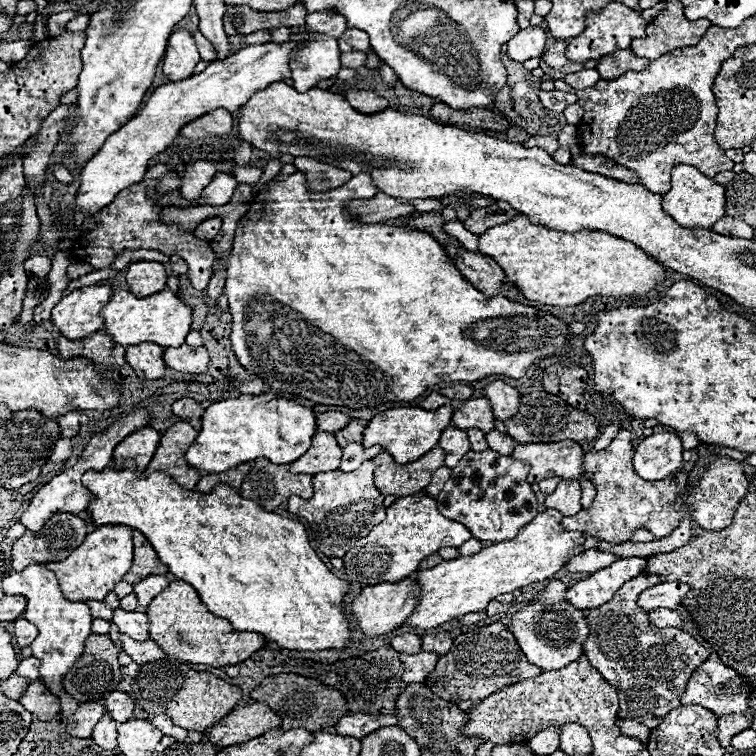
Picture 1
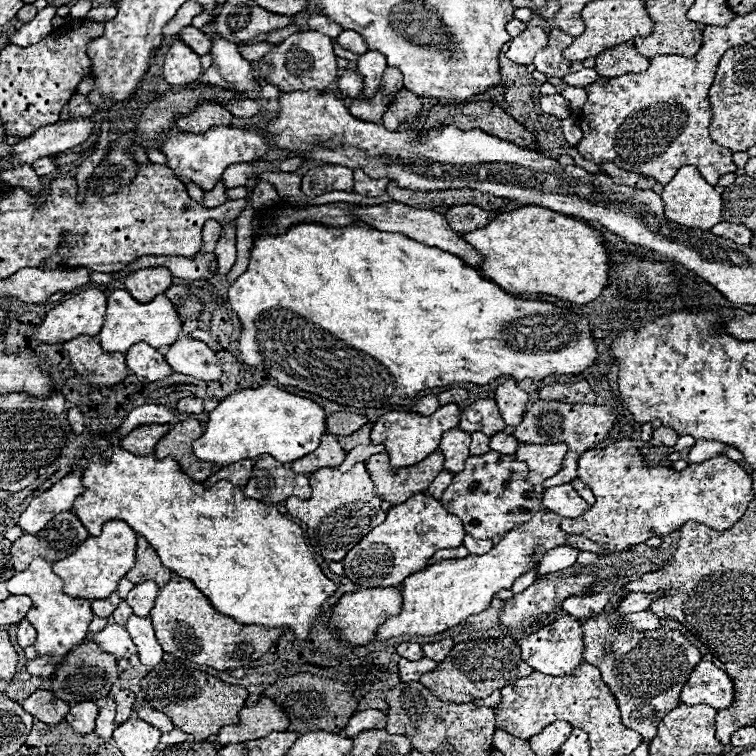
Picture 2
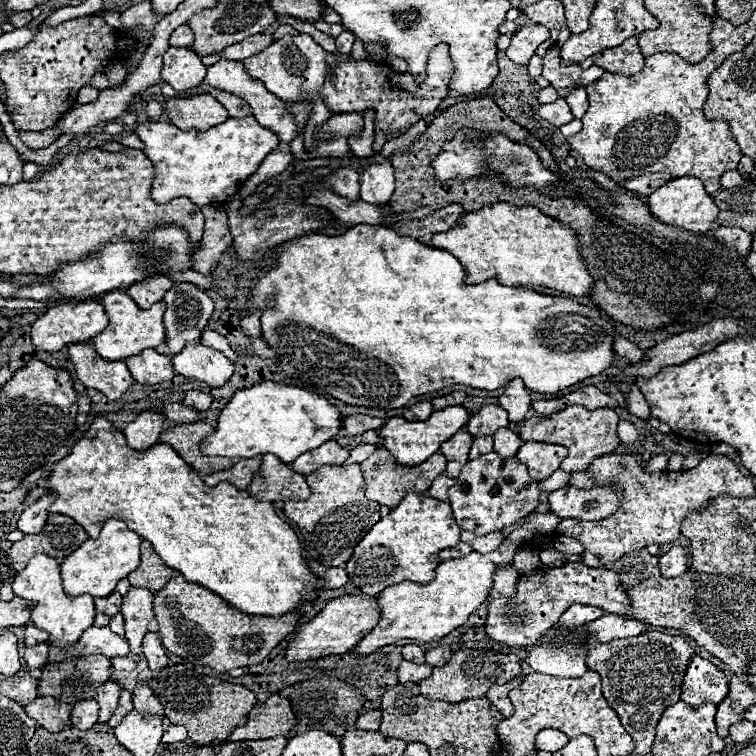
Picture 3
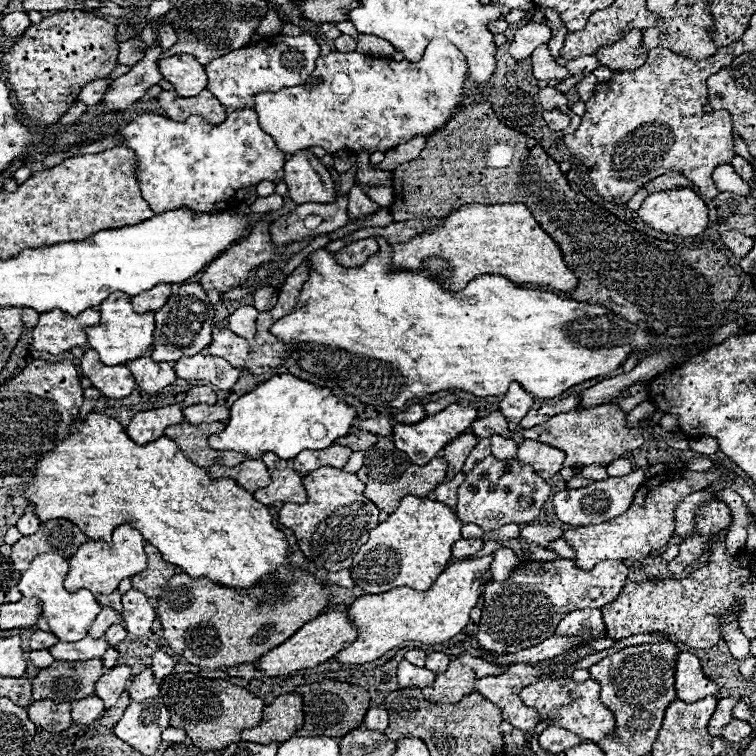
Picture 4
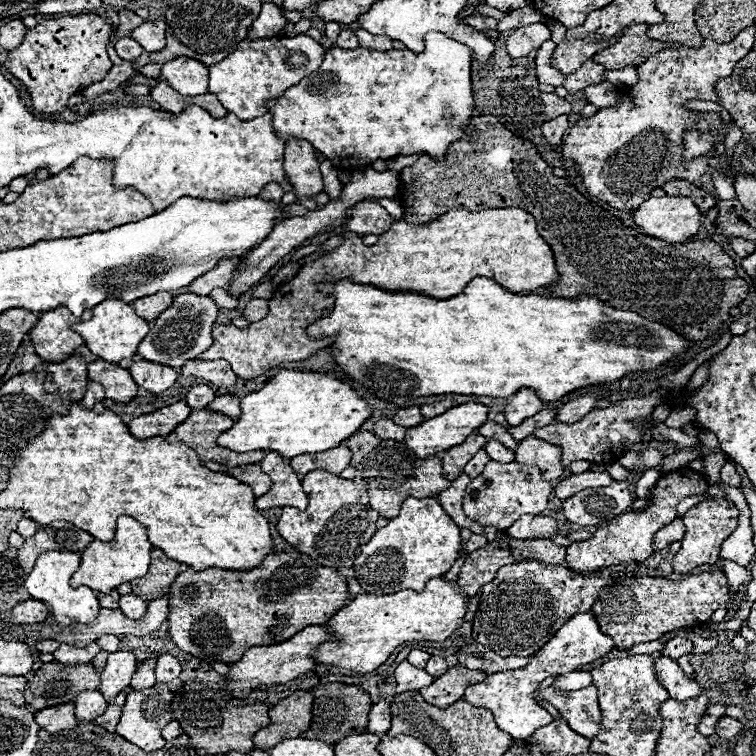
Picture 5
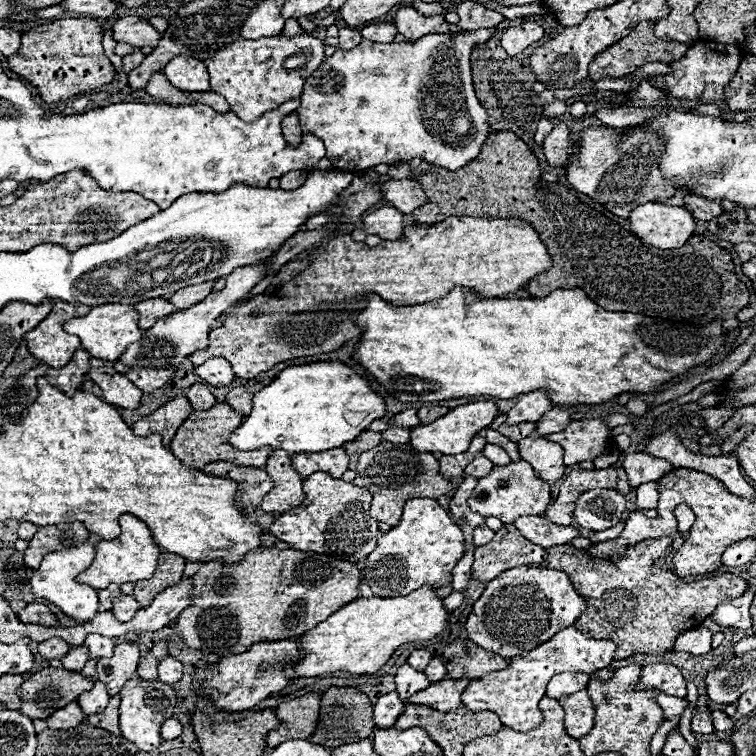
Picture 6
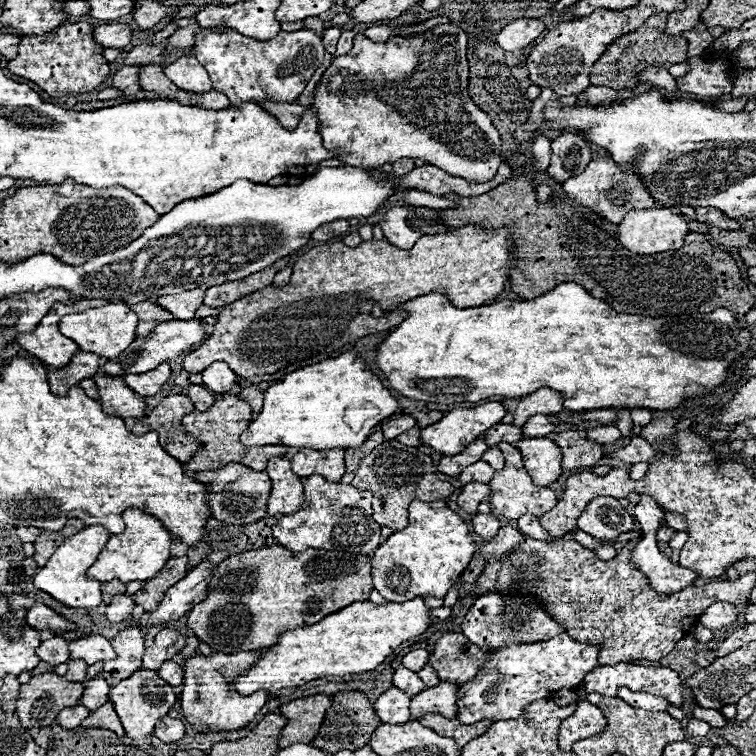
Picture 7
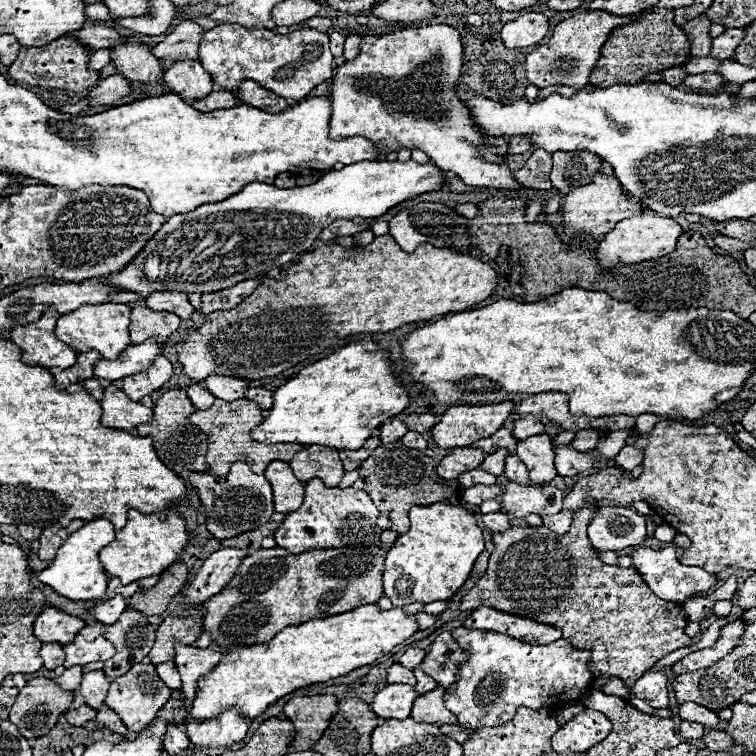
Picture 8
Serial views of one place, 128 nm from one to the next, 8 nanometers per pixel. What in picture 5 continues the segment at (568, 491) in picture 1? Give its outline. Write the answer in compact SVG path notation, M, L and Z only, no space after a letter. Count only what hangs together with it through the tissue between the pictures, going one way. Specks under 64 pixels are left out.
M612 482L610 486L586 488L562 502L568 522L586 526L600 526L612 518L624 514L632 504L632 492L628 482Z

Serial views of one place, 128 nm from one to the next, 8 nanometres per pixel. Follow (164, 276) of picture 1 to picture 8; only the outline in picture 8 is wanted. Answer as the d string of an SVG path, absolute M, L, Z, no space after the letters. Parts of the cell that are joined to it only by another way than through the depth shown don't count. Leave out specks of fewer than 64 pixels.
M134 306L130 316L130 340L138 344L142 340L154 338L166 342L180 328L182 318L174 312L154 312L146 306Z

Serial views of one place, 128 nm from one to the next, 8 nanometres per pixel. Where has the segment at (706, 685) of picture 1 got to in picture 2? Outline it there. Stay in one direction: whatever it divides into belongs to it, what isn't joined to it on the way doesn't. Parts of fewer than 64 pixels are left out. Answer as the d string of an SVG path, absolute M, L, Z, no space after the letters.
M700 660L682 688L684 704L708 704L716 710L728 708L734 700L734 684L728 674L716 668L710 660Z

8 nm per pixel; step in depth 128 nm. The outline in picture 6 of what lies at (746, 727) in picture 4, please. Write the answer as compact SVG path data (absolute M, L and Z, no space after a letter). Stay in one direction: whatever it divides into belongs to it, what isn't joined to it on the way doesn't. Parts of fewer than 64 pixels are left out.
M714 710L714 712L712 712L712 724L714 724L714 728L720 730L720 732L724 732L724 730L732 730L732 728L734 728L732 718L726 716L726 714L720 712L720 710Z

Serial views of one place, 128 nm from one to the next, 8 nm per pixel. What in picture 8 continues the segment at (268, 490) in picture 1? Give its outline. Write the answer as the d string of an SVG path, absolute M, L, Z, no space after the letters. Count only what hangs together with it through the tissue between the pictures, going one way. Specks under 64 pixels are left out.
M274 460L274 462L270 462L270 466L266 468L264 474L274 488L274 508L276 508L276 512L290 514L290 512L298 510L302 500L304 500L304 486L292 474L290 464Z

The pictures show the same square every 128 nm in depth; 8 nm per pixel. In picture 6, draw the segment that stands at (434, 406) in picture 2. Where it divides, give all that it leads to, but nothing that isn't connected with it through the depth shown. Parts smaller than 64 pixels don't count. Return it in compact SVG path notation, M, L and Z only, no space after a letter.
M410 408L410 410L402 410L402 412L394 414L388 420L388 424L394 424L396 428L416 428L416 426L420 426L420 420L416 416L416 410Z

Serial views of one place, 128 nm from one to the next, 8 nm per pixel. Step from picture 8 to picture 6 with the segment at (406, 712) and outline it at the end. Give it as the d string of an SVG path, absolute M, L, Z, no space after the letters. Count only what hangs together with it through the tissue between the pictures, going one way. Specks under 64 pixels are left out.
M388 692L380 696L374 704L374 720L378 728L390 728L396 724L400 712L404 712L404 702L400 700L398 692Z

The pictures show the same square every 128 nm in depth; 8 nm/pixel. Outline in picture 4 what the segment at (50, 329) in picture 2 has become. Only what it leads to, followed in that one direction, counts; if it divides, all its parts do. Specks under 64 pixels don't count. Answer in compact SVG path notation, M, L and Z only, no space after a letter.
M88 308L80 316L70 316L62 310L52 310L40 314L36 328L32 330L34 342L32 346L40 352L48 354L62 354L72 350L74 346L86 344L86 326L98 324L100 314L94 308Z

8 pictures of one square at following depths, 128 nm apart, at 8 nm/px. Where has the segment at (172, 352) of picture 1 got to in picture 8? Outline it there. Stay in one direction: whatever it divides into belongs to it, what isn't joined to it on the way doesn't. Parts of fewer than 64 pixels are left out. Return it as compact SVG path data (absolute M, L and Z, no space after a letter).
M208 376L204 380L204 384L216 398L222 398L226 402L246 398L246 390L248 390L246 380L238 380L238 378L230 378L230 376Z

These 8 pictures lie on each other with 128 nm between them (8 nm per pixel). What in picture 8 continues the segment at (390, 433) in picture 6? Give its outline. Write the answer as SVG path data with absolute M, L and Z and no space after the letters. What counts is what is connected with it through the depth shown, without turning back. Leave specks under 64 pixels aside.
M408 432L404 438L402 438L402 442L408 446L408 448L418 448L418 450L424 450L426 448L426 440L422 438L422 434L420 432Z

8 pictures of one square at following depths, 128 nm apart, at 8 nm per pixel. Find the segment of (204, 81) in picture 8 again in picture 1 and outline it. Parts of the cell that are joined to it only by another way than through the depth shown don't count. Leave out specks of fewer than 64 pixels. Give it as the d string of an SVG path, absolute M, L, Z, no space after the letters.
M178 30L170 34L166 54L162 58L162 70L172 82L190 78L194 74L198 60L200 56L198 56L198 50L190 32Z

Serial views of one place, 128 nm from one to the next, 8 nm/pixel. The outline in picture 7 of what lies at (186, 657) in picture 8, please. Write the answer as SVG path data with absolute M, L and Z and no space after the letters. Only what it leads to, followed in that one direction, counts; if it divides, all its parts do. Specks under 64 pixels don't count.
M260 650L250 652L236 652L236 654L222 654L214 652L210 656L194 654L184 662L184 684L182 684L182 714L192 726L194 732L234 732L248 726L258 710L266 704L266 694L254 692L250 696L240 696L234 692L228 680L236 678L240 672L246 672L260 656Z

